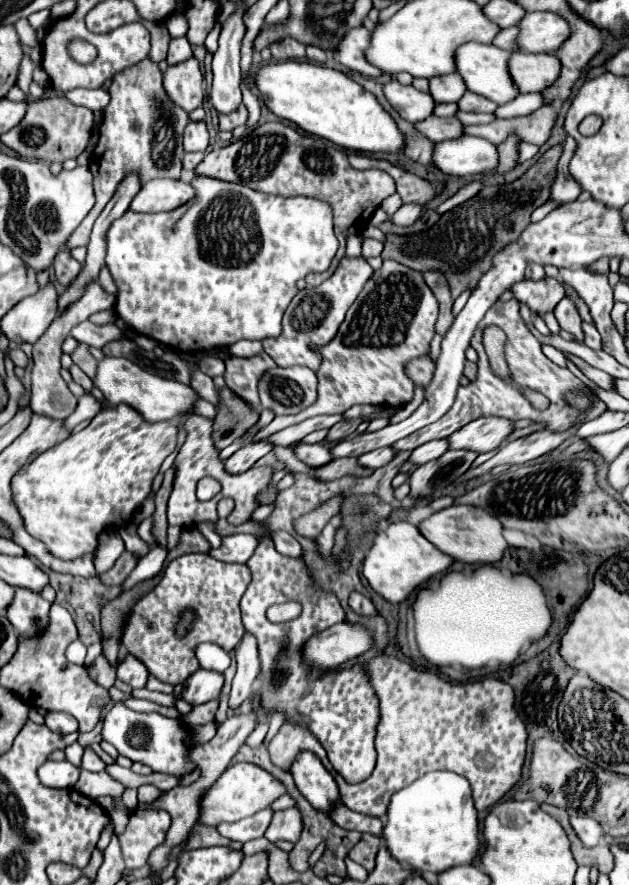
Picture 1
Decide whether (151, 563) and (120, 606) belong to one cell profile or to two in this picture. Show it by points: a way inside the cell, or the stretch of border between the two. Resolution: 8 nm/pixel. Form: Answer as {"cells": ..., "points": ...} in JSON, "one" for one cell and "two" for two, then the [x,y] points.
{"cells":"two","points":[[122,592],[132,589],[138,582],[141,582],[142,580],[157,576],[161,571]]}

